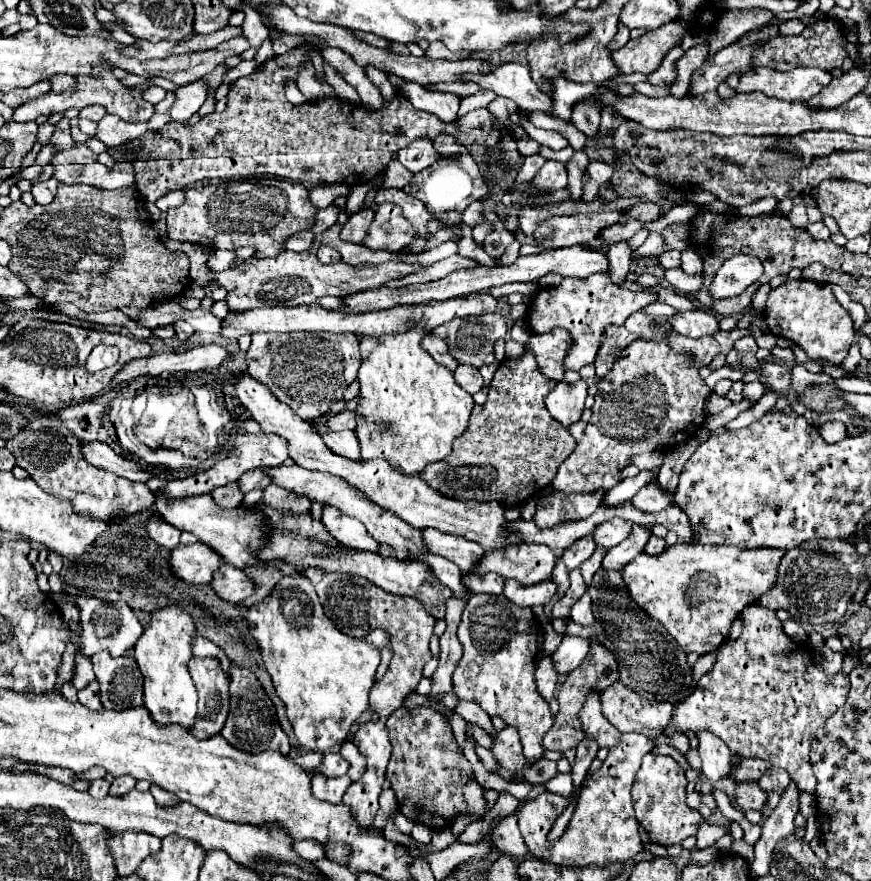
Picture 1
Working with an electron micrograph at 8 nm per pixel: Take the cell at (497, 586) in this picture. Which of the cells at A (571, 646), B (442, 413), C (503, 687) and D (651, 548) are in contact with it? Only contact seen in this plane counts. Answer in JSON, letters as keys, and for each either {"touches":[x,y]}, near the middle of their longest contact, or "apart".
{"A":"apart","B":"apart","C":{"touches":[487,593]},"D":"apart"}

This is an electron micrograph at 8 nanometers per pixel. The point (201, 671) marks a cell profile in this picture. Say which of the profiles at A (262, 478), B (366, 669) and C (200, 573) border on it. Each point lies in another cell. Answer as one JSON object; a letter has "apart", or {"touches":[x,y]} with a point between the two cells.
{"A":"apart","B":"apart","C":"apart"}

